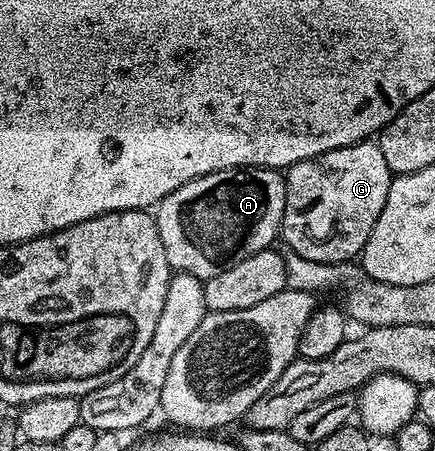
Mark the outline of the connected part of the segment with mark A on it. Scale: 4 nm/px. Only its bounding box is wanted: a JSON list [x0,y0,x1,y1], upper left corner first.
[154,169,286,282]

